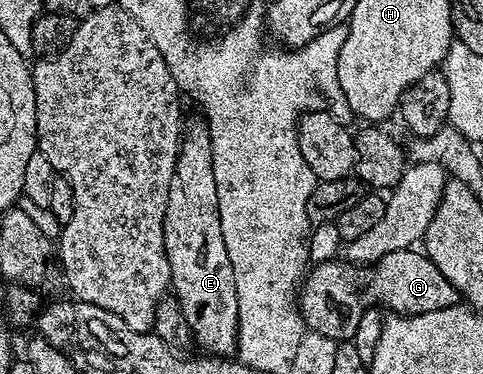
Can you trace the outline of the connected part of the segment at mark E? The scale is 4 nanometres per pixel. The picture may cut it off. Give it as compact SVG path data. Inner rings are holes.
M203 119L187 121L182 132L180 153L174 166L174 178L170 178L170 194L164 215L164 249L170 262L171 291L186 314L186 322L192 331L193 341L201 344L205 353L216 358L228 358L236 352L238 330L238 290L234 286L234 266L230 266L230 254L226 254L226 242L222 238L222 222L218 210L218 186L214 186L212 165L212 139Z

